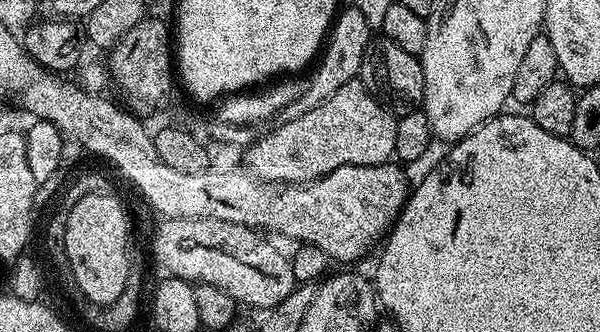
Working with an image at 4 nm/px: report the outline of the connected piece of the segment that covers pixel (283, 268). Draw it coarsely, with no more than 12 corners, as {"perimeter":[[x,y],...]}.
{"perimeter":[[158,223],[153,256],[165,274],[215,286],[238,305],[277,308],[297,283],[269,238],[255,267],[182,240],[185,224]]}

